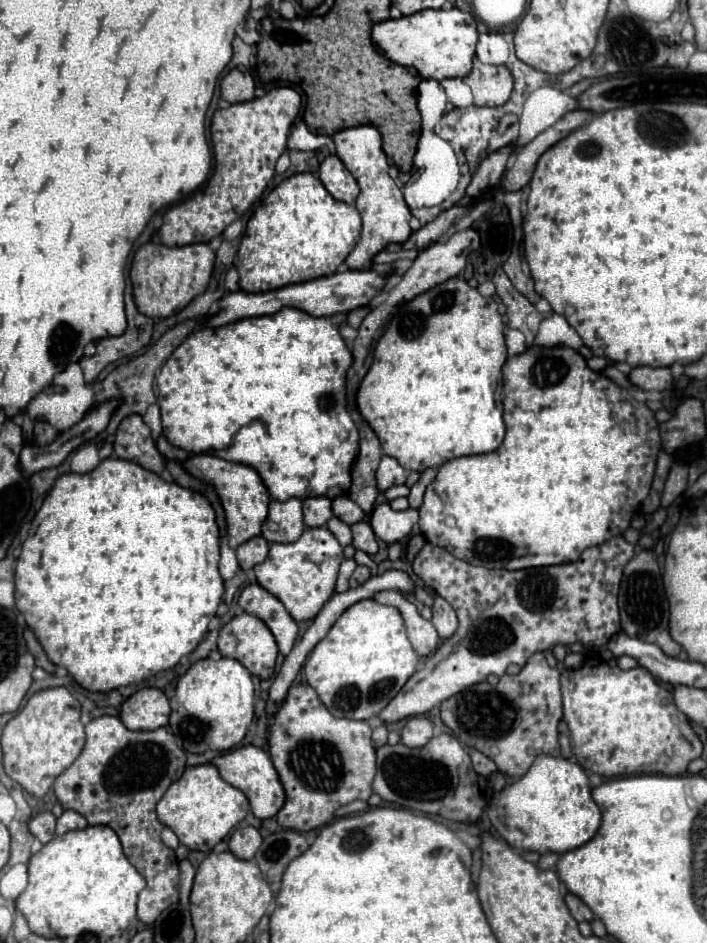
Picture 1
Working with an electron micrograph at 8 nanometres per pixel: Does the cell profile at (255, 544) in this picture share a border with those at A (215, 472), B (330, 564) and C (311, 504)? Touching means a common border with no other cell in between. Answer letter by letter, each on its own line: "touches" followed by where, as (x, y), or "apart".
A: touches (248, 540)
B: touches (265, 557)
C: apart

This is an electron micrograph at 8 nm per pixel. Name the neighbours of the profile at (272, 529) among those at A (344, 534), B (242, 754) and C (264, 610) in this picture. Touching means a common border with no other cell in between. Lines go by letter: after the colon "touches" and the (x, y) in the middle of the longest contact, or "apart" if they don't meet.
A: apart
B: apart
C: apart

